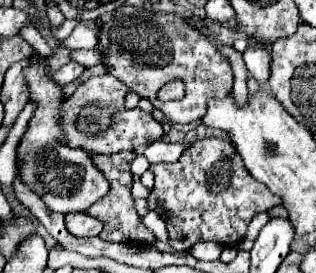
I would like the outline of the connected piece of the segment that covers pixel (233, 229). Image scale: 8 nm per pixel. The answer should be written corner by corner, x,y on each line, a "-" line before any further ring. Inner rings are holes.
202,139
192,143
182,157
176,163
158,163
150,165
150,171
154,173
154,189
150,193
152,201
162,201
166,211
170,213
172,221
168,225
170,233
170,243
178,253
184,253
188,247
192,247
198,241
220,241
220,243
238,243
242,241
246,233
246,223
260,211
268,211
270,207
280,203
280,197
270,193
270,189
256,181
246,169
244,163
240,161
240,155
236,153
234,145
224,139

